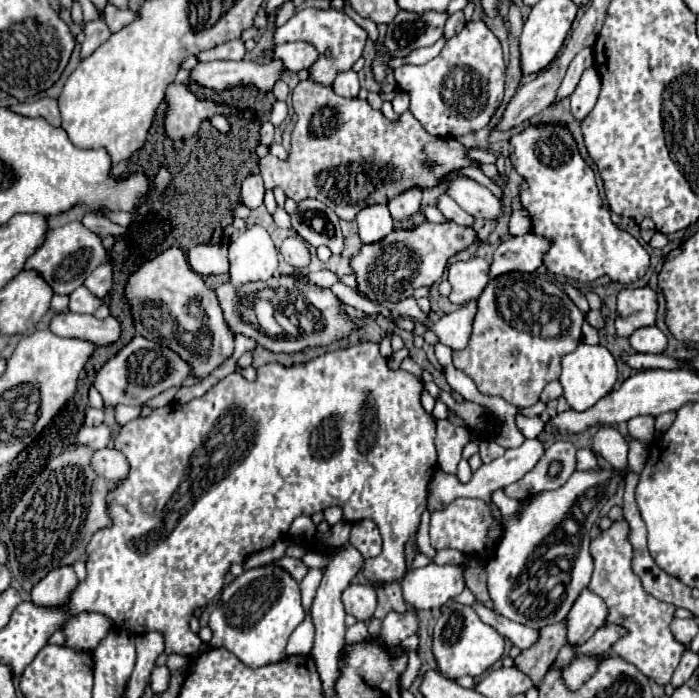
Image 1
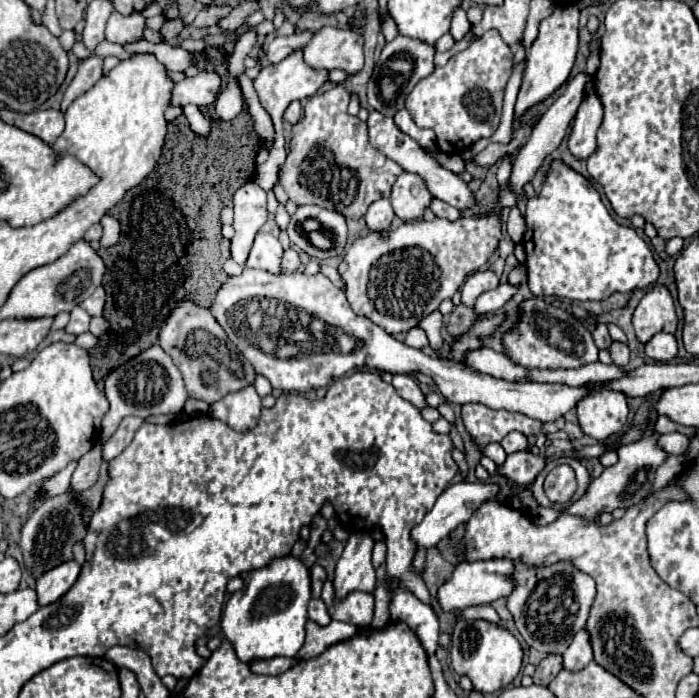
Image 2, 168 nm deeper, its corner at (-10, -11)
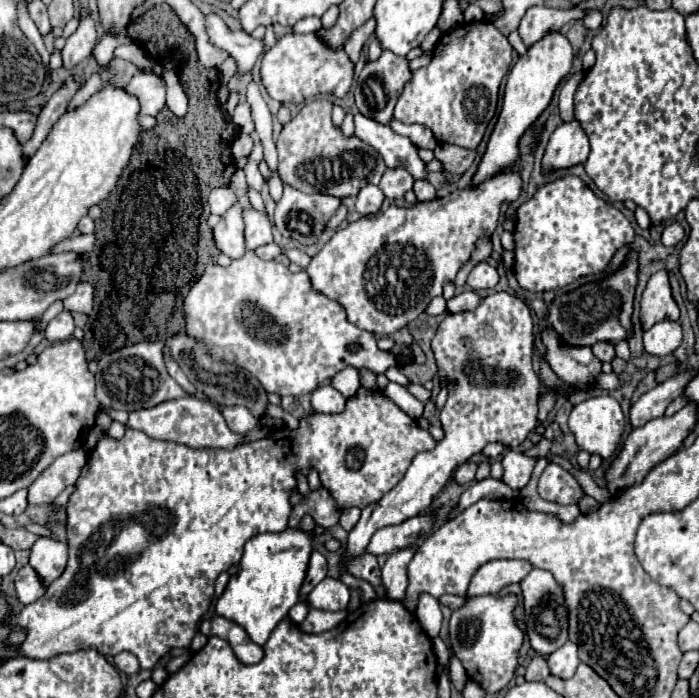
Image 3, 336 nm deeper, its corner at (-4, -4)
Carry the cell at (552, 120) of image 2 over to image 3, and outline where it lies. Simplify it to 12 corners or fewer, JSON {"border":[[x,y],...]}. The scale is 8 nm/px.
{"border":[[518,170],[392,204],[306,266],[348,322],[392,334],[492,236]]}

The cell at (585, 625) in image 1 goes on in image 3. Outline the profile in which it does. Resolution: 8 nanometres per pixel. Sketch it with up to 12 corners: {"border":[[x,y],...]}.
{"border":[[572,642],[552,652],[550,674],[572,678],[580,660]]}

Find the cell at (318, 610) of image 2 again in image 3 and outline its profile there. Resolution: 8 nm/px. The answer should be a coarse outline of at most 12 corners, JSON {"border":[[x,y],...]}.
{"border":[[310,608],[302,630],[320,634],[346,618],[344,610]]}

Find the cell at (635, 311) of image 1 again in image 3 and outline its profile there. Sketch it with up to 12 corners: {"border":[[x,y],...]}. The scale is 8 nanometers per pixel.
{"border":[[668,272],[650,278],[642,294],[642,328],[678,320]]}

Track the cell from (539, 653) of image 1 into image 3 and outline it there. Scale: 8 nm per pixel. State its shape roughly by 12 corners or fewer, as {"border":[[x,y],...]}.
{"border":[[534,656],[526,668],[528,682],[544,682],[550,676],[546,660]]}

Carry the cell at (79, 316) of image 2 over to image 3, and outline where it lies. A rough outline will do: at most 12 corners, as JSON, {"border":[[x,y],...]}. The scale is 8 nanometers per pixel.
{"border":[[68,310],[52,318],[44,338],[54,344],[72,338],[74,320]]}

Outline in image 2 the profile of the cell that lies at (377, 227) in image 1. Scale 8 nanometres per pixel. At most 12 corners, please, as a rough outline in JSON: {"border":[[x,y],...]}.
{"border":[[378,199],[366,213],[366,225],[386,235],[394,211],[388,199]]}

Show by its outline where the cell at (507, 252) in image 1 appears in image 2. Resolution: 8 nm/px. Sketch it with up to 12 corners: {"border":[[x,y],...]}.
{"border":[[508,281],[478,297],[478,315],[496,311],[516,295],[520,285]]}

